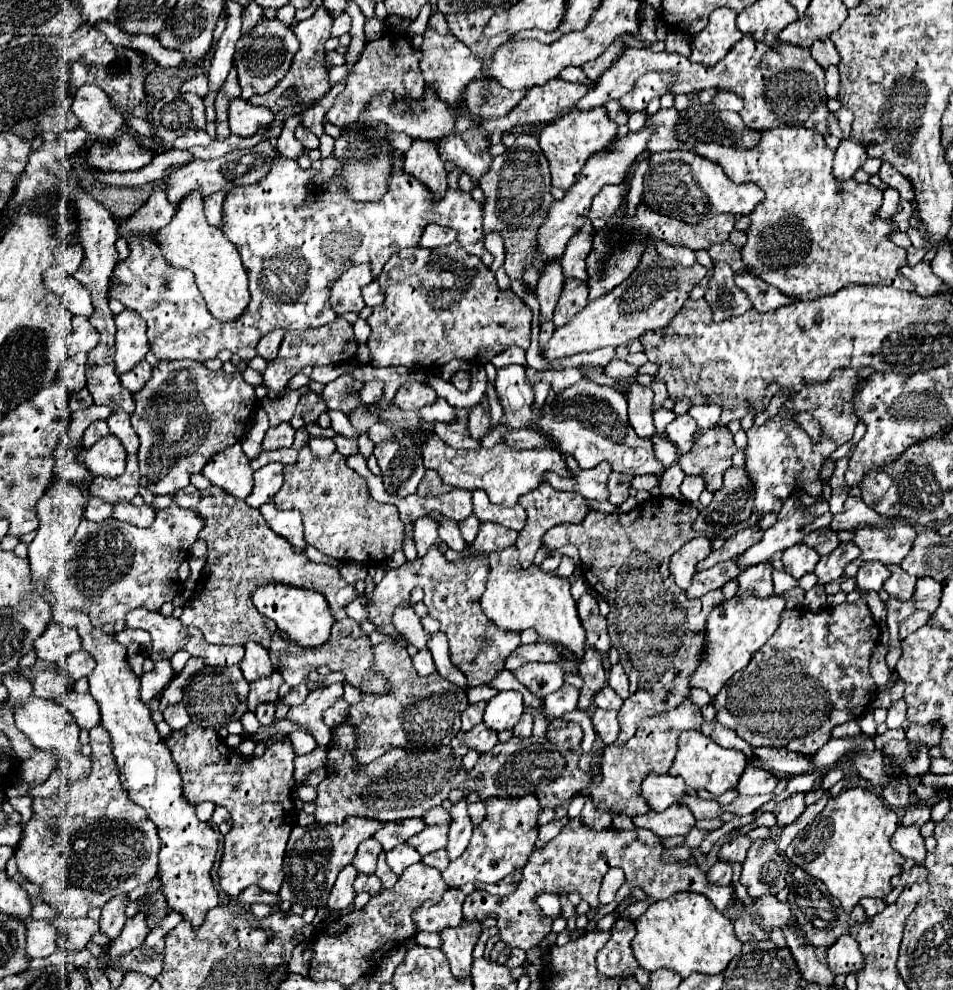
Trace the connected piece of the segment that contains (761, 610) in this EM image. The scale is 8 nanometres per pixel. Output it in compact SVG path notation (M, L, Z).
M743 592L741 596L733 596L725 604L717 606L707 618L707 646L705 660L699 664L697 672L691 676L691 686L705 688L711 696L715 696L721 686L737 672L743 670L753 654L769 640L775 628L781 622L781 612L785 610L785 596L773 594L769 598L753 596L753 592Z

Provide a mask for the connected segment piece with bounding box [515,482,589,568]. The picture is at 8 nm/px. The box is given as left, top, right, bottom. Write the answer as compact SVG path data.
M541 482L537 488L533 488L533 492L527 492L519 498L519 504L527 510L527 524L525 528L519 532L519 538L515 542L515 546L519 548L519 564L523 568L529 568L533 564L533 558L541 546L541 536L557 524L565 524L565 522L581 522L585 518L585 514L589 512L585 498L577 492L559 492L555 490L551 484Z

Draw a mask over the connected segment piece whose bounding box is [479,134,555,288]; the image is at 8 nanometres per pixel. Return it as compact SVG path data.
M519 134L515 144L503 154L495 156L491 168L479 180L479 188L485 194L483 202L483 232L499 232L505 242L505 272L511 280L523 280L537 286L537 272L525 272L525 264L533 260L533 240L537 240L537 228L549 212L549 204L555 202L551 196L551 174L547 158L539 148L537 136Z

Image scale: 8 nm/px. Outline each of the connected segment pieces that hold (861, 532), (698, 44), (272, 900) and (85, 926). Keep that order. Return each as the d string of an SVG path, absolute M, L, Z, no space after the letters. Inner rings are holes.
M867 524L857 526L853 544L861 550L861 556L847 565L843 572L845 578L855 578L863 560L879 560L883 564L901 564L913 546L917 532L911 526L887 526L871 528Z
M717 8L709 16L709 24L695 36L693 48L691 48L691 58L693 62L701 64L715 64L719 62L731 48L743 38L743 32L737 30L735 26L735 16L731 8Z
M249 886L249 888L245 888L245 890L241 892L239 900L241 900L243 904L255 904L255 902L263 902L263 904L271 904L271 906L279 902L277 894L265 892L265 890L261 890L259 886Z
M59 916L49 918L49 922L67 938L61 946L63 950L83 950L85 944L91 940L91 936L99 930L99 924L91 918L73 918L73 920L61 920Z

